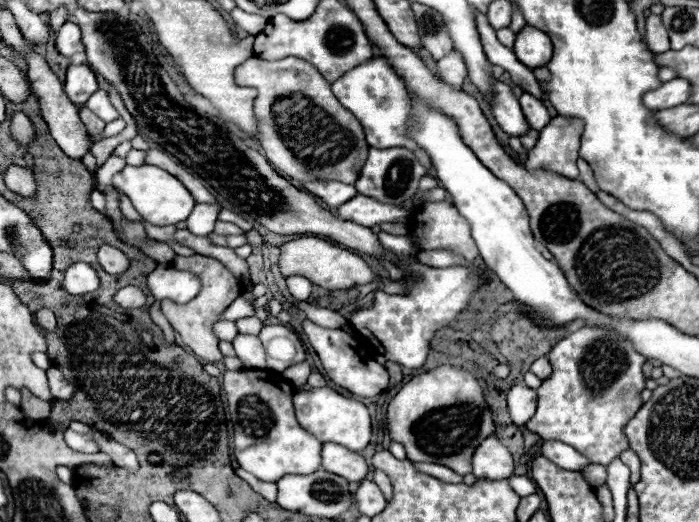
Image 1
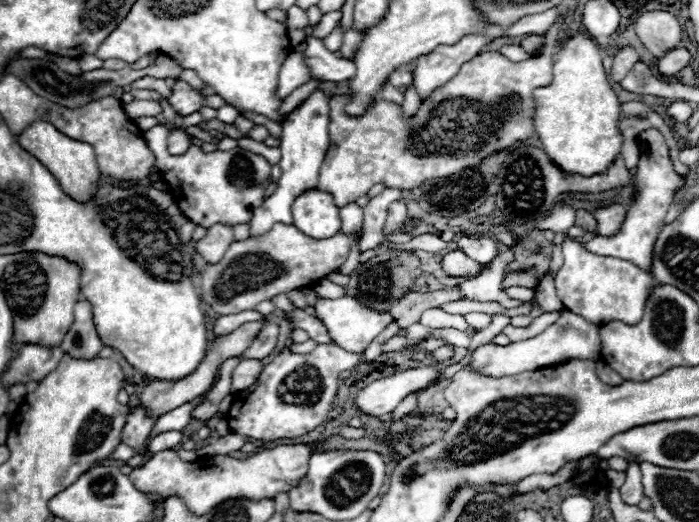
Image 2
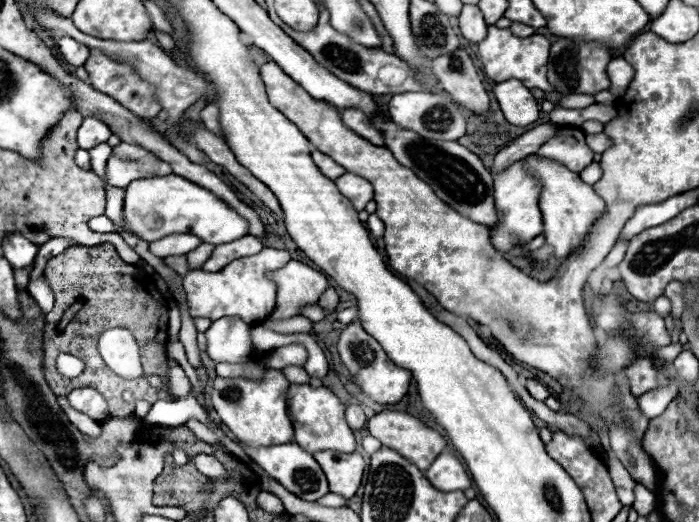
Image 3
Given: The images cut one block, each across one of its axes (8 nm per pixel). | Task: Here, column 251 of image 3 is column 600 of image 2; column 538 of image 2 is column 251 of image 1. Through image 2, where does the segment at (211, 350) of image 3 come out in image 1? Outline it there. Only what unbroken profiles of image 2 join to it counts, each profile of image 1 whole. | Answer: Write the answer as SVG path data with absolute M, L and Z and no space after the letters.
M238 334L234 340L234 350L236 356L242 360L242 364L246 368L266 368L266 356L264 356L264 348L258 340L258 336L254 334Z

